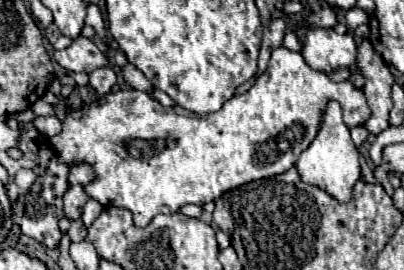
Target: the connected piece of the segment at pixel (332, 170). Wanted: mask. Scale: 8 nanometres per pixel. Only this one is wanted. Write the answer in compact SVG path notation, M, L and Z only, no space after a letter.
M330 100L330 104L326 104L326 112L322 116L322 128L318 130L312 144L300 154L296 168L306 184L326 190L338 202L350 200L352 188L360 178L360 152L350 138L350 128L342 120L342 108L338 102Z

